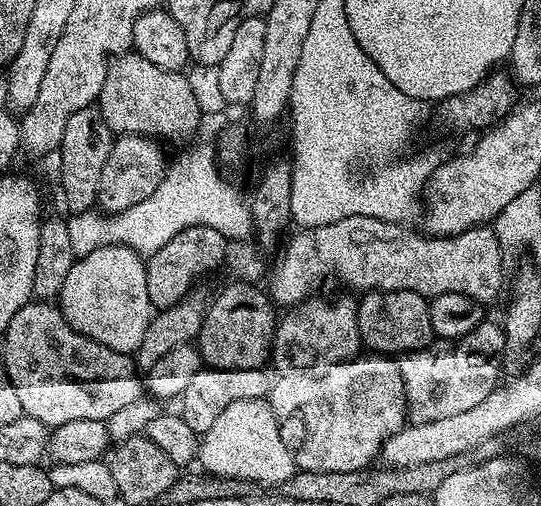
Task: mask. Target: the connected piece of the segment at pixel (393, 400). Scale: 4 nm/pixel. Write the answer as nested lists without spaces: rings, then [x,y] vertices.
[[[373,352],[363,353],[356,358],[347,358],[345,362],[335,362],[327,365],[323,374],[310,374],[314,372],[307,372],[302,368],[294,368],[289,372],[281,375],[282,379],[275,381],[270,388],[270,397],[268,399],[270,407],[274,409],[274,413],[278,415],[279,419],[286,420],[286,418],[299,418],[302,421],[302,426],[306,429],[306,435],[302,438],[302,443],[296,446],[294,450],[294,461],[298,470],[307,470],[308,472],[356,472],[357,470],[367,469],[371,465],[370,461],[373,458],[377,459],[382,453],[382,446],[389,438],[396,436],[408,424],[408,407],[406,405],[406,385],[400,376],[400,368],[397,361],[393,357],[376,354]]]

